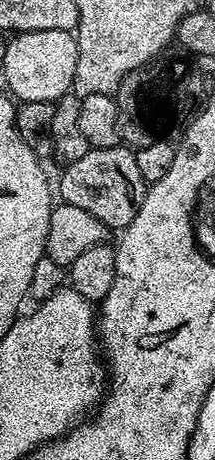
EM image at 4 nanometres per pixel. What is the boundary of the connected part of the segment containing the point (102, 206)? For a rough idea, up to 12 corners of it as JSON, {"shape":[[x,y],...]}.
{"shape":[[90,149],[66,163],[57,194],[122,232],[149,183],[135,151]]}

